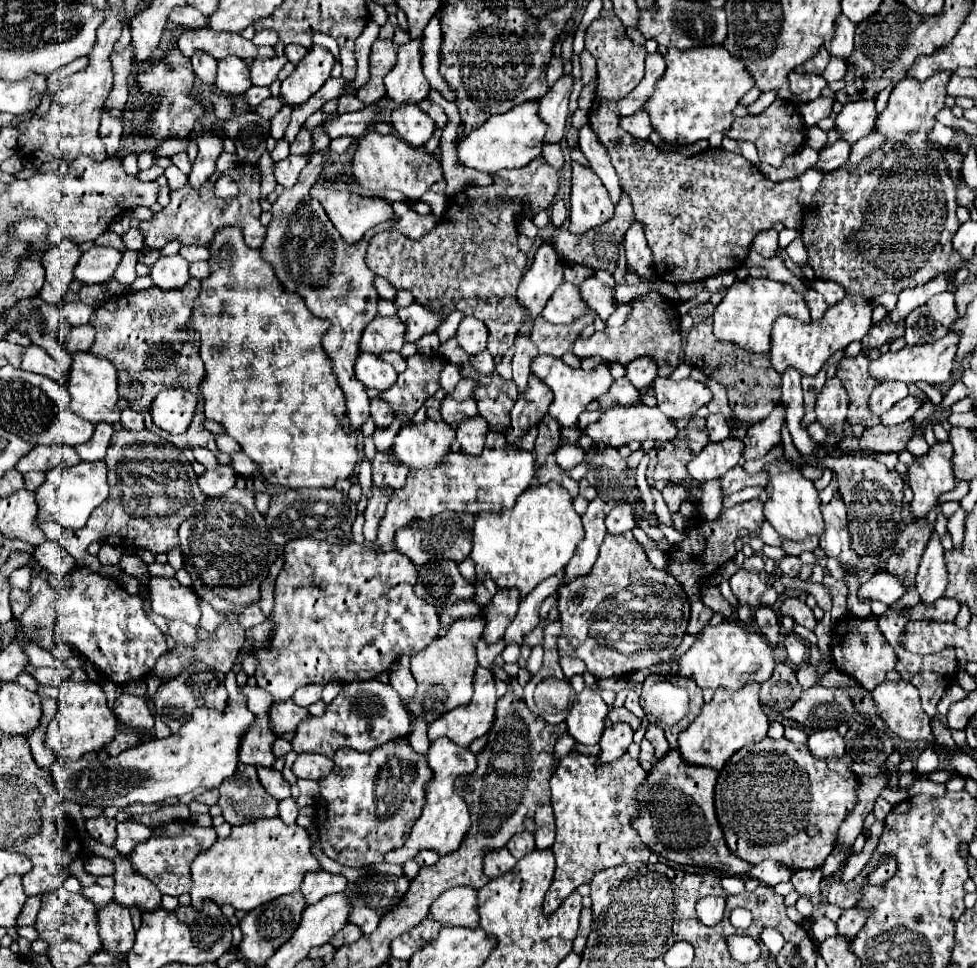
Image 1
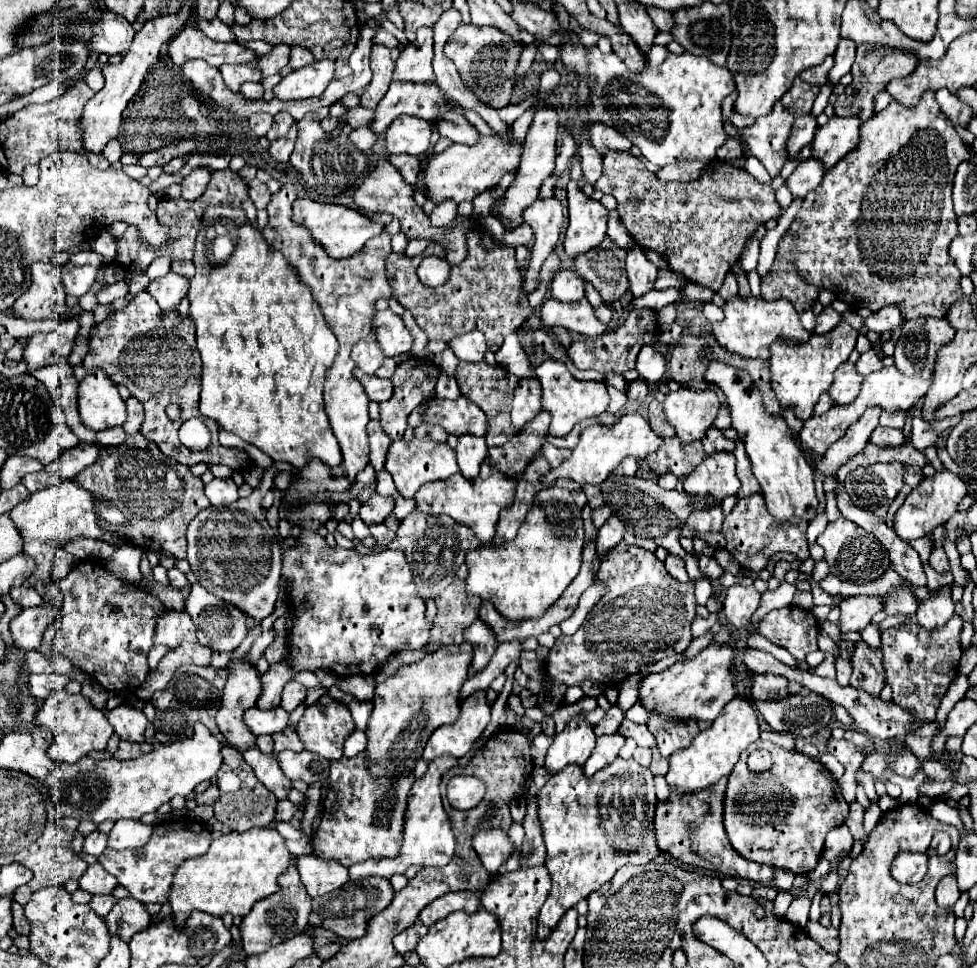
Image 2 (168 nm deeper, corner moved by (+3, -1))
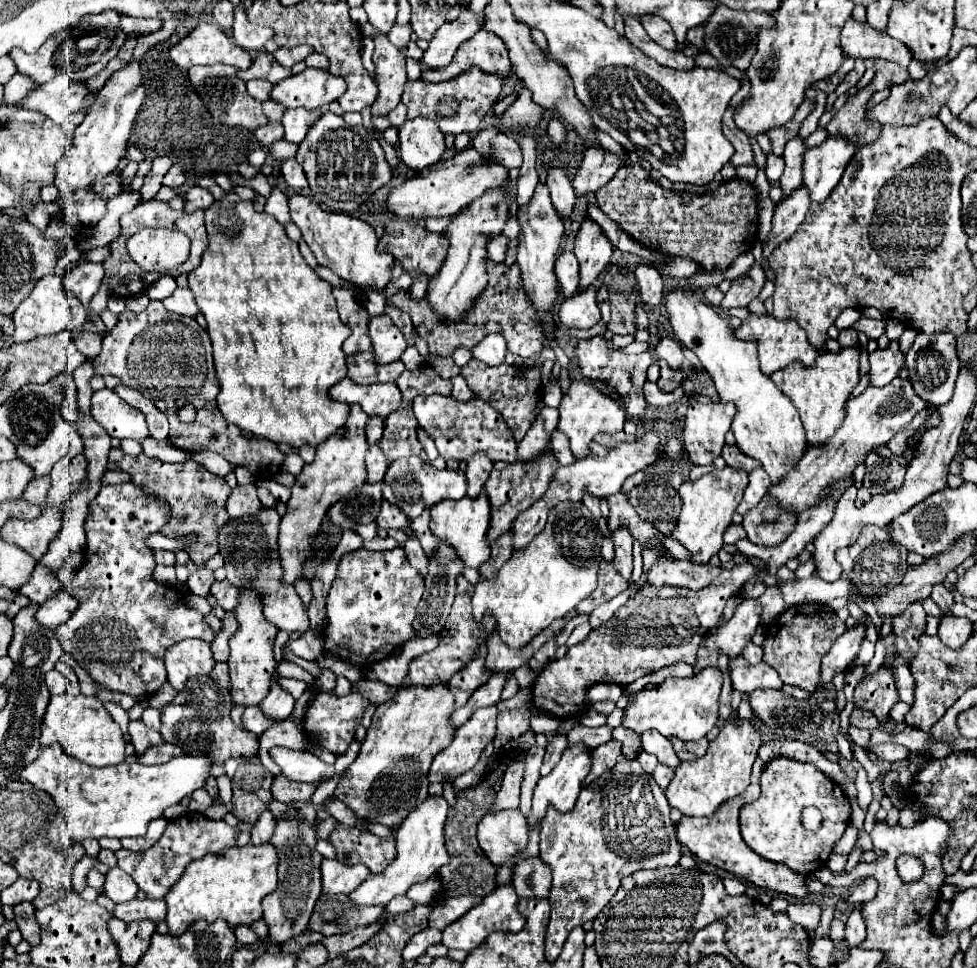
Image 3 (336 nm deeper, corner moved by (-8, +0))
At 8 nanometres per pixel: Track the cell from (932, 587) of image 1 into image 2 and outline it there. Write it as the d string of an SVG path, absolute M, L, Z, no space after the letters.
M942 584L930 592L932 592L932 596L922 600L918 604L918 610L916 610L916 618L924 628L942 626L954 614L950 584Z

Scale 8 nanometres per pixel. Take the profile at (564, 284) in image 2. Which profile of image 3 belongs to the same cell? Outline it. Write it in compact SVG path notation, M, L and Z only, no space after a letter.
M563 251L557 255L555 275L561 283L563 295L573 297L577 293L577 285L579 285L579 263L577 263L577 257L573 251Z

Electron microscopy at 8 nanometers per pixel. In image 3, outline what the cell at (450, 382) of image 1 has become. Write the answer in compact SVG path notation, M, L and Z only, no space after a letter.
M461 375L453 377L451 383L453 383L453 393L451 393L453 399L457 399L457 401L471 401L473 399L473 391L469 389L467 381Z

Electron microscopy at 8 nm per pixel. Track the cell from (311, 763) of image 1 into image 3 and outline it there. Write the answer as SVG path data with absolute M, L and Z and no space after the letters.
M273 747L271 759L281 767L283 775L291 781L317 783L321 777L333 777L333 767L307 751L293 751L285 747Z

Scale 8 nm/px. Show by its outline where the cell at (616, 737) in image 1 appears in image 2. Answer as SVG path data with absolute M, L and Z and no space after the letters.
M618 732L598 736L598 740L596 740L596 748L594 748L594 754L586 760L586 766L582 768L584 774L586 774L586 778L590 778L594 772L602 770L604 766L612 764L614 758L618 756L620 748L624 746L624 742L626 742L626 738L624 738L622 734L618 734Z

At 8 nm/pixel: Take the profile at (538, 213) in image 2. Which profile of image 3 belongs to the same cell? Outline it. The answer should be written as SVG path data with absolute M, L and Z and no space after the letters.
M551 167L547 171L545 185L547 185L549 193L551 193L551 199L553 199L553 205L555 205L557 213L559 213L559 217L561 219L571 217L573 207L575 207L575 193L573 193L567 171L563 171L559 167Z

